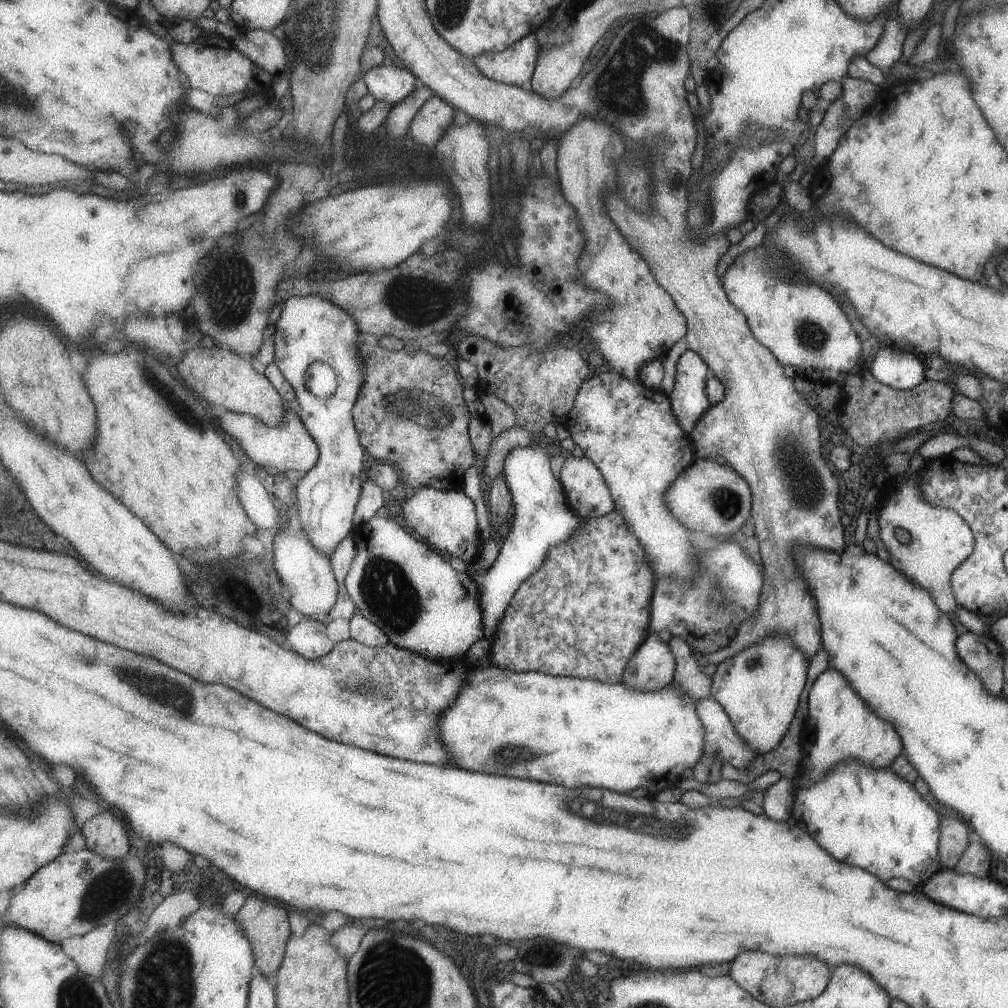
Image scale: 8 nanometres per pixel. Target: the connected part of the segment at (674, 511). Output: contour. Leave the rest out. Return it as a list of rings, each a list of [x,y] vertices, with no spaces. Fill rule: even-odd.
[[[694,458],[692,463],[677,474],[664,492],[668,511],[687,530],[703,531],[708,535],[735,534],[749,516],[752,491],[748,481],[729,465],[721,465],[711,459]]]

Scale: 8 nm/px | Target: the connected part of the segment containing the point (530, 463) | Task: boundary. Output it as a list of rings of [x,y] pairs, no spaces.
[[[535,444],[513,447],[505,455],[502,478],[510,492],[514,506],[511,528],[502,542],[496,559],[485,574],[467,572],[481,592],[483,610],[483,638],[490,642],[505,616],[509,601],[521,582],[528,578],[544,562],[548,548],[564,543],[572,537],[581,518],[569,508],[568,499],[561,490],[559,479],[551,474],[549,456],[545,448]]]

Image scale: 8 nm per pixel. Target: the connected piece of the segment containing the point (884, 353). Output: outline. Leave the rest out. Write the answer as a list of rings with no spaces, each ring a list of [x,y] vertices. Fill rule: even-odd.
[[[880,346],[867,370],[877,382],[900,391],[908,391],[923,380],[923,367],[913,354]]]

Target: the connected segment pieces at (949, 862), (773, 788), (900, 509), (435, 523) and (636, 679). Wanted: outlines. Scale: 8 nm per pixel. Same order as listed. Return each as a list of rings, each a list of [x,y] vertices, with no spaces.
[[[942,818],[940,842],[937,845],[937,854],[941,868],[953,869],[955,863],[960,859],[961,853],[971,840],[967,828],[955,818]]]
[[[779,777],[762,790],[763,814],[776,821],[790,821],[795,781]]]
[[[918,471],[897,488],[891,498],[881,498],[877,508],[879,536],[889,554],[888,562],[910,581],[927,589],[941,612],[951,612],[957,601],[952,593],[952,572],[972,554],[975,543],[972,529],[960,513],[931,505],[920,495]]]
[[[431,485],[420,486],[412,493],[407,493],[403,501],[403,518],[406,526],[427,540],[439,552],[447,552],[452,557],[460,557],[467,548],[474,548],[473,556],[479,551],[479,532],[475,504],[461,490],[436,489]]]
[[[649,632],[647,638],[634,652],[624,668],[621,682],[638,691],[659,691],[673,678],[675,659],[668,643],[661,642],[657,633]]]

